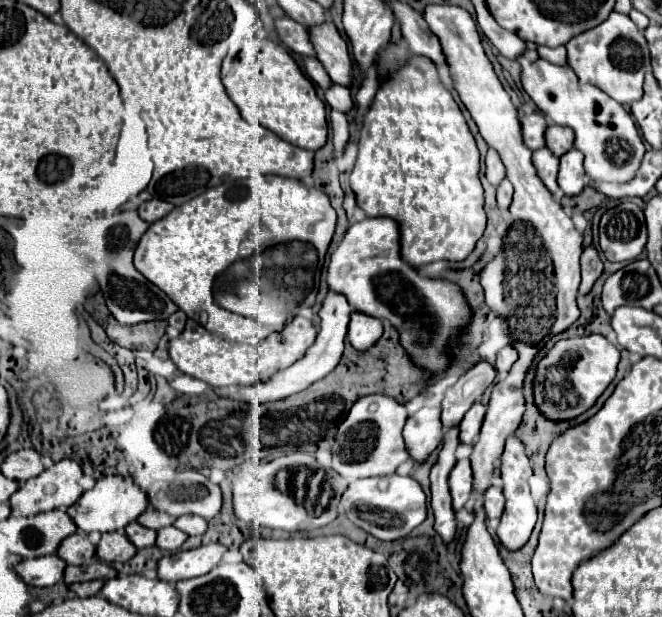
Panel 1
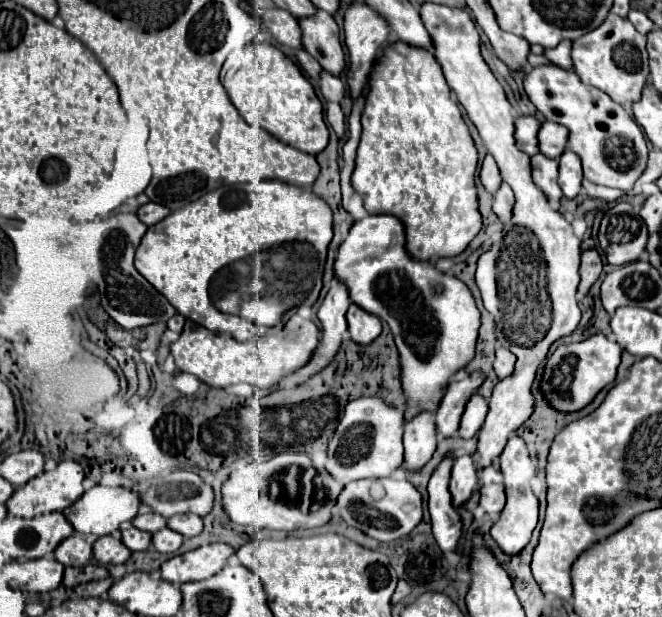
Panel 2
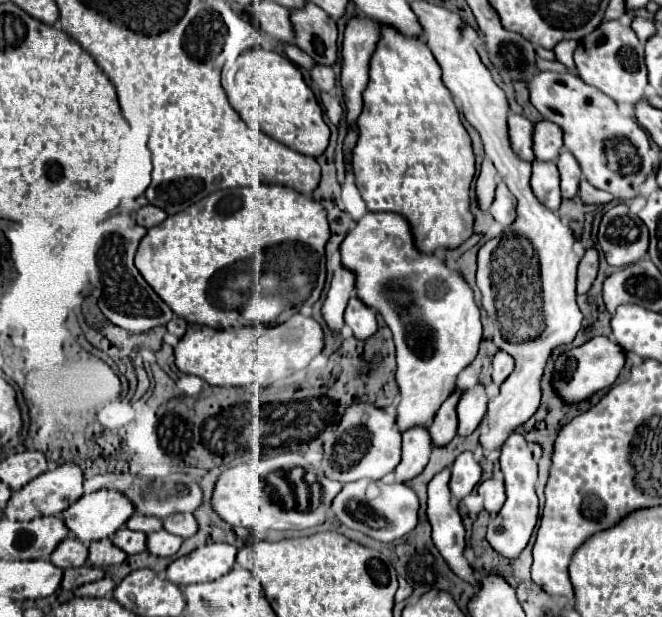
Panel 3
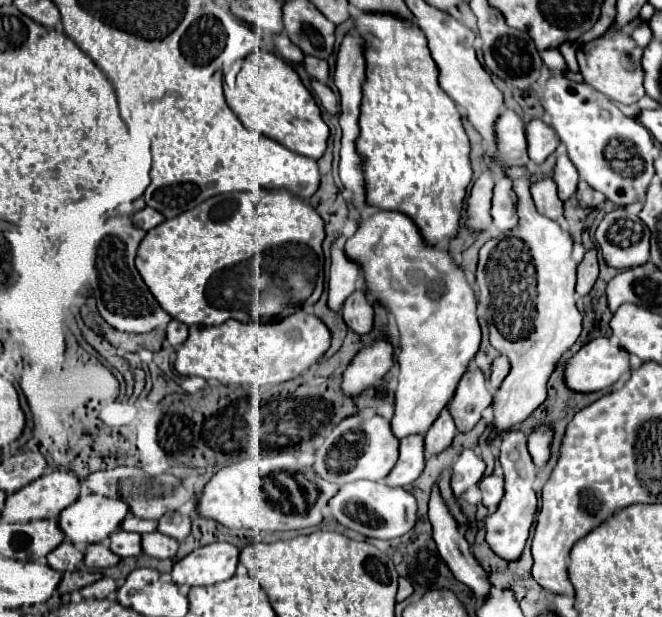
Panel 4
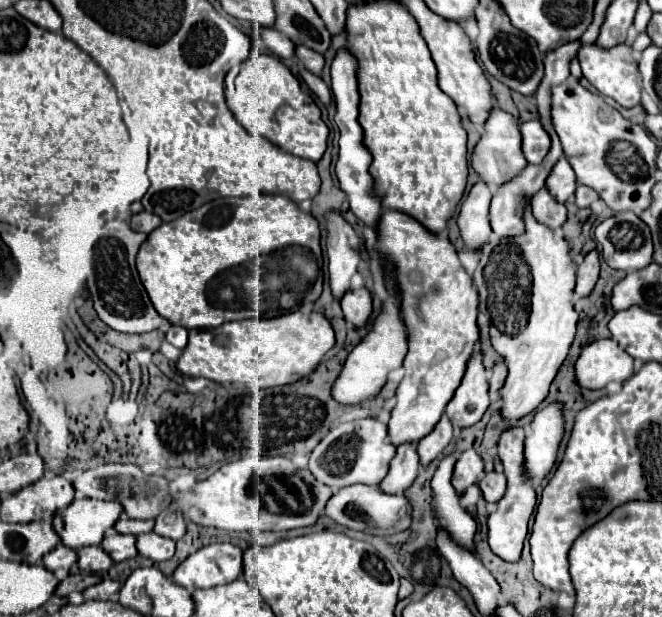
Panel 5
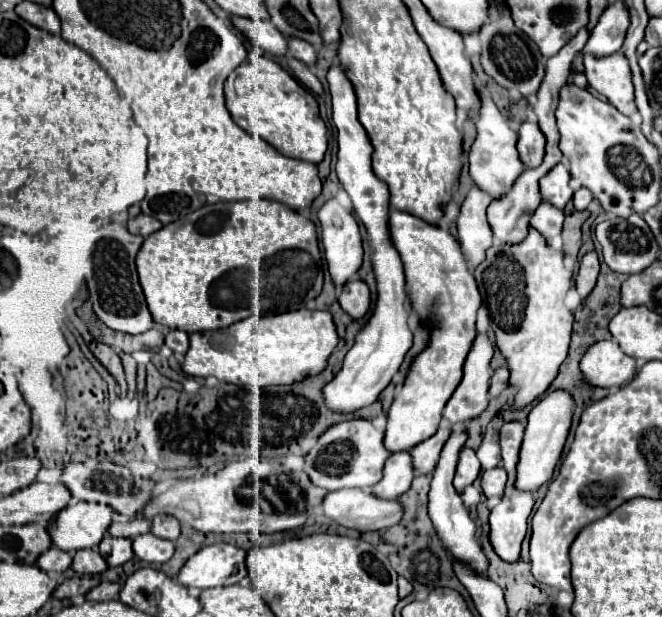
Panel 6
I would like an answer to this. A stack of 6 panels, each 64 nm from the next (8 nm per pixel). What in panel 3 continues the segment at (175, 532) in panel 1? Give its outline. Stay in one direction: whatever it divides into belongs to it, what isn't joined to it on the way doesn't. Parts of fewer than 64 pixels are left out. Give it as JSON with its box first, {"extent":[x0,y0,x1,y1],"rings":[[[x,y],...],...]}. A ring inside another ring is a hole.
{"extent":[148,530,182,556],"rings":[[[166,530],[150,532],[148,534],[148,552],[156,556],[174,556],[182,544],[180,536],[172,536]]]}

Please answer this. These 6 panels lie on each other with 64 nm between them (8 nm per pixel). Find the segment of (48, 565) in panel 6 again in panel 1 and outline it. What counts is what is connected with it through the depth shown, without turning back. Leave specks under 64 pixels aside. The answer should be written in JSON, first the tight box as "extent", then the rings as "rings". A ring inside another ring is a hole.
{"extent":[58,532,96,566],"rings":[[[80,532],[62,540],[58,548],[58,556],[66,564],[74,564],[74,566],[82,566],[86,560],[94,558],[94,554],[96,554],[96,546],[88,540],[86,534],[80,534]]]}

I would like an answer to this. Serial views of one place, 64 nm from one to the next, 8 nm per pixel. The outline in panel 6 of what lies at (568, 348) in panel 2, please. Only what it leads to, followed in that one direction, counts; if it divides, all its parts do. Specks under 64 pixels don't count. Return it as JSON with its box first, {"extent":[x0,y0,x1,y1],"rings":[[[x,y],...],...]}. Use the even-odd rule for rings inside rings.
{"extent":[580,340,636,386],"rings":[[[616,340],[592,344],[580,360],[580,372],[590,386],[624,386],[636,374],[634,358],[626,356]]]}

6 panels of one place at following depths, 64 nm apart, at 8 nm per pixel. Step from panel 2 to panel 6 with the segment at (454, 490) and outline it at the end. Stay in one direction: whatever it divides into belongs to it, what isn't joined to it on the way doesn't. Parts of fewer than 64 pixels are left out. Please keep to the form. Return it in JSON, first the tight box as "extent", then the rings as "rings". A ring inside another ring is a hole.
{"extent":[454,448,480,492],"rings":[[[464,448],[460,452],[456,476],[454,476],[454,488],[462,492],[468,484],[472,484],[480,474],[480,460],[476,458],[476,452],[470,448]]]}

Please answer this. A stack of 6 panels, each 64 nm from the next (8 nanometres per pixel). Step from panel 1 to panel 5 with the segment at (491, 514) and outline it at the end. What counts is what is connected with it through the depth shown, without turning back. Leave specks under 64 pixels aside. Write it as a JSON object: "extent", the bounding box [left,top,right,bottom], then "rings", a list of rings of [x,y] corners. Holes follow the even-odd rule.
{"extent":[478,472,506,502],"rings":[[[490,472],[490,474],[482,474],[478,480],[478,486],[484,494],[484,500],[490,502],[498,502],[504,496],[506,490],[506,476],[498,474],[498,472]]]}

